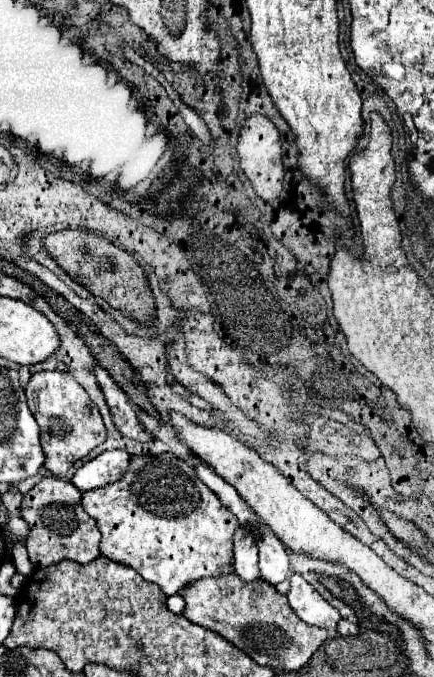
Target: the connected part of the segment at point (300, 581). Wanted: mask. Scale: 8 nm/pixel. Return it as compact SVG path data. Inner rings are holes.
M293 574L293 586L291 592L287 594L289 604L293 606L295 614L309 626L333 630L337 628L337 622L341 620L341 614L327 604L321 594L301 576Z

